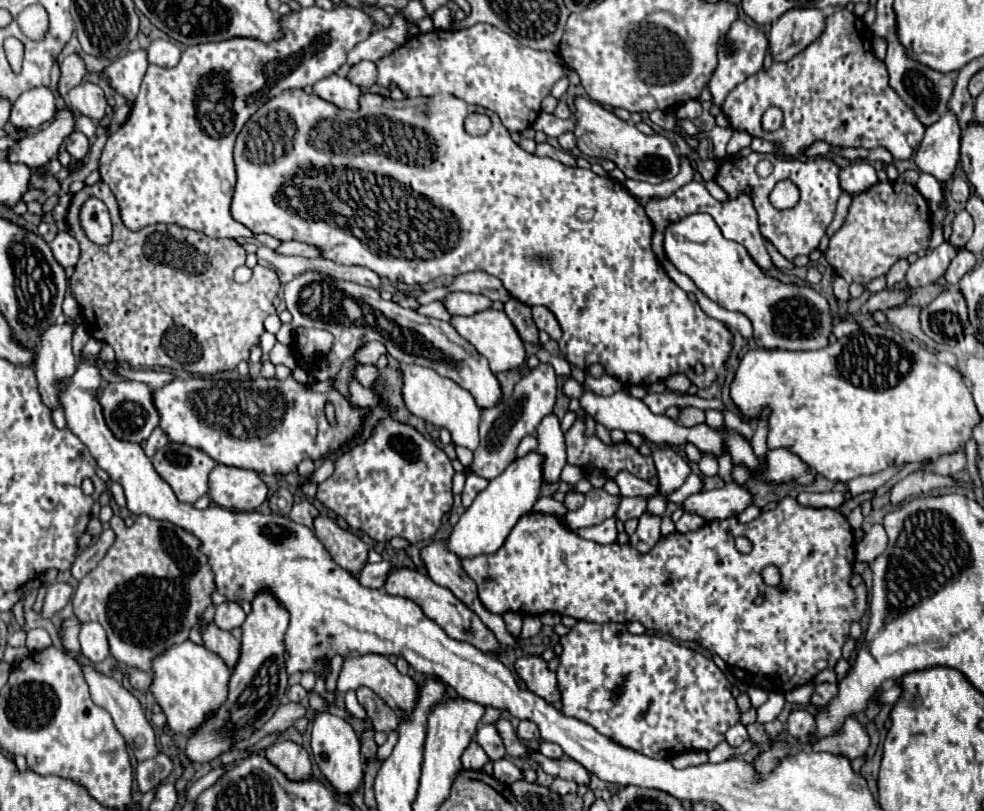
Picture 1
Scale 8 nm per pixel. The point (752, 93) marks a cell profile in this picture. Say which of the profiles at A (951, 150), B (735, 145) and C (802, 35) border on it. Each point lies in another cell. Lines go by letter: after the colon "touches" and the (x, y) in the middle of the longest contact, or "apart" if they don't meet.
A: touches (919, 144)
B: touches (745, 132)
C: touches (806, 46)

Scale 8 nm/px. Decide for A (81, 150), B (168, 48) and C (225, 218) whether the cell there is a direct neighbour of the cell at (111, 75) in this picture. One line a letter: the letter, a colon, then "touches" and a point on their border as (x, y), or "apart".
A: apart
B: touches (146, 57)
C: touches (140, 85)

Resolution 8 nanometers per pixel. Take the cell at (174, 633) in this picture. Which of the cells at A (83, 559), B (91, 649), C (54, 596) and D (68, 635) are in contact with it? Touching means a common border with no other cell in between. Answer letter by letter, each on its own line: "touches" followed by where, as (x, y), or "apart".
A: touches (103, 555)
B: touches (103, 630)
C: touches (72, 593)
D: touches (76, 619)

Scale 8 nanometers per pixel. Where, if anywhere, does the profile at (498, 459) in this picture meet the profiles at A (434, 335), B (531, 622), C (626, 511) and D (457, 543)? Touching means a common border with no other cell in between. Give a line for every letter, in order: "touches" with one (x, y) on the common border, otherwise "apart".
A: touches (491, 406)
B: apart
C: apart
D: touches (504, 470)

